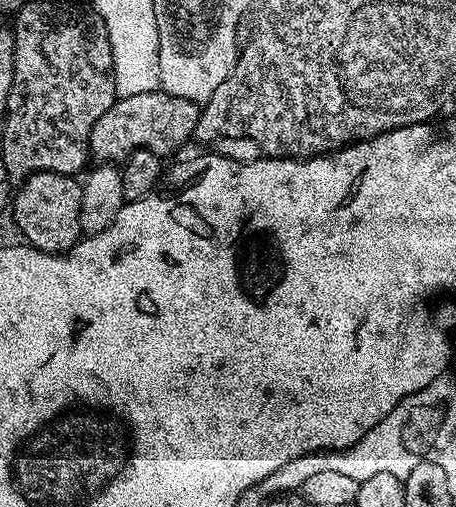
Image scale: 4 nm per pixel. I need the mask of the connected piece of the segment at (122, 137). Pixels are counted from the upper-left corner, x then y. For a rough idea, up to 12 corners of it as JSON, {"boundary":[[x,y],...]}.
{"boundary":[[161,91],[119,97],[92,127],[90,155],[174,153],[199,106]]}

